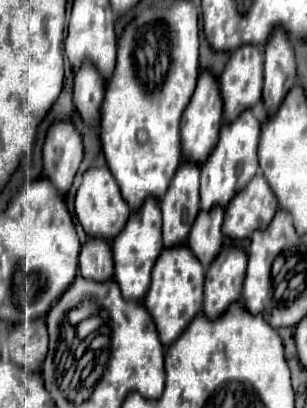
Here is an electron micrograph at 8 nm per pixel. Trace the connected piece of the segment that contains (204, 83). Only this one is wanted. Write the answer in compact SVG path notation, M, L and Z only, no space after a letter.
M204 71L198 77L198 85L194 91L194 97L190 99L190 105L186 107L186 113L182 113L182 125L180 125L180 141L182 141L182 155L190 157L190 161L206 161L206 153L214 149L214 141L218 141L218 129L222 125L222 97L216 79L212 73Z

